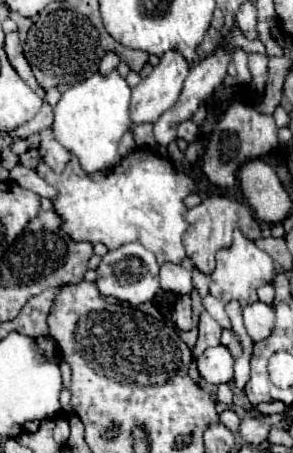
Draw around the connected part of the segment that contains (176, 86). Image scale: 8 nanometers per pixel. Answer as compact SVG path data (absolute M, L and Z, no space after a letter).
M170 50L160 58L160 64L154 66L154 70L146 76L146 80L142 78L138 86L132 88L132 98L130 98L130 120L132 124L144 124L144 122L156 122L170 106L174 106L174 102L178 100L178 94L182 90L182 82L186 80L190 72L190 64L182 58L182 54Z

